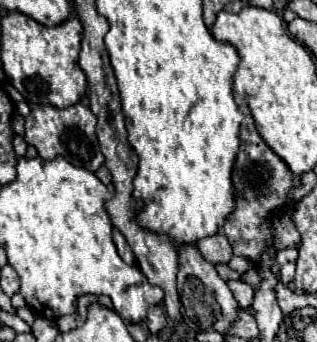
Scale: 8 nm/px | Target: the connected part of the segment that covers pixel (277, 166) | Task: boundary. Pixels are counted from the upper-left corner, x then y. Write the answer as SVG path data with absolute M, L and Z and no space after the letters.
M234 92L234 100L240 112L244 114L242 128L240 128L240 152L238 152L234 176L232 176L234 190L236 190L236 210L226 218L222 232L230 240L234 254L244 256L254 264L254 260L258 260L258 252L262 252L262 240L266 240L266 232L278 232L278 244L282 244L282 248L300 244L298 230L294 228L290 218L292 210L284 210L284 214L278 216L274 224L268 220L270 212L278 212L284 208L288 188L298 184L298 178L288 170L288 166L278 156L274 156L274 152L266 146L266 142L256 132L246 100L238 92Z

